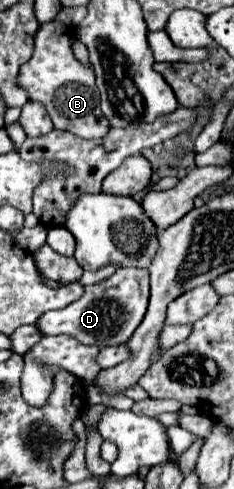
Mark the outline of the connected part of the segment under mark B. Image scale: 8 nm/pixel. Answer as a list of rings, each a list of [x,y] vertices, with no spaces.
[[[58,21],[40,25],[34,37],[34,53],[30,61],[20,67],[18,87],[26,89],[30,101],[38,101],[46,107],[56,129],[70,131],[82,139],[98,139],[108,133],[110,125],[98,107],[100,95],[94,83],[94,71],[80,65],[80,61],[74,57],[72,39],[74,33],[70,27],[64,27]]]

